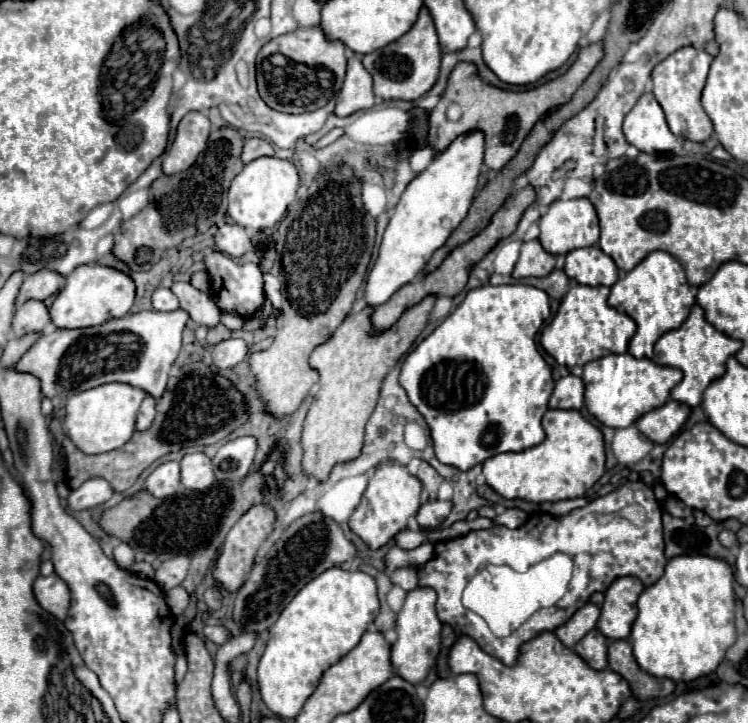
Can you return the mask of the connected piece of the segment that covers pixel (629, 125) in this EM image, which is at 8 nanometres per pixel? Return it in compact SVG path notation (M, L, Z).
M653 93L639 97L635 107L625 117L623 133L627 141L643 153L667 151L677 155L683 151L683 141L669 131L665 113Z

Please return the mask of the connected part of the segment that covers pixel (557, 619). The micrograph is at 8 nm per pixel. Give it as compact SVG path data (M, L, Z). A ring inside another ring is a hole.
M629 481L629 483L623 483L619 489L603 497L597 497L595 501L587 503L581 509L573 509L567 515L555 517L549 513L535 513L525 521L525 525L517 529L491 527L485 531L471 531L451 541L441 541L435 545L435 557L427 561L419 571L419 585L433 587L437 591L437 617L441 623L449 623L457 635L473 637L477 645L491 657L503 661L505 665L513 665L513 661L517 659L519 647L523 643L531 641L543 631L553 631L559 625L563 625L581 605L589 601L589 597L595 591L607 591L607 587L615 579L637 577L643 581L645 587L649 587L657 581L657 577L661 577L667 565L661 515L663 515L663 507L655 497L653 487L645 485L643 481L633 481L633 483ZM631 505L637 505L639 509L643 509L645 519L641 525L635 525L627 517L623 517L621 511ZM543 553L547 553L547 557L553 553L571 555L575 569L573 569L573 579L569 583L567 593L553 607L539 609L537 613L533 613L511 635L497 639L479 615L463 607L461 603L463 589L473 579L473 575L489 563L505 565L515 569L517 573L525 573L531 569L531 565L545 559Z

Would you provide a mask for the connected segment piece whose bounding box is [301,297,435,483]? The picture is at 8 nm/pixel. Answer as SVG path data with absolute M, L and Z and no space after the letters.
M425 297L421 303L407 309L401 319L381 335L369 333L371 313L365 313L363 309L351 319L345 319L333 337L311 353L309 365L319 373L319 383L301 433L303 473L307 477L315 477L323 483L337 463L347 463L361 455L365 423L377 405L381 383L425 329L433 305L435 297Z

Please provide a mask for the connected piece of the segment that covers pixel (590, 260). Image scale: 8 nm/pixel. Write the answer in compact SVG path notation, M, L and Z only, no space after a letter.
M599 247L575 249L565 259L565 273L569 279L581 285L607 285L611 287L619 279L615 261Z

